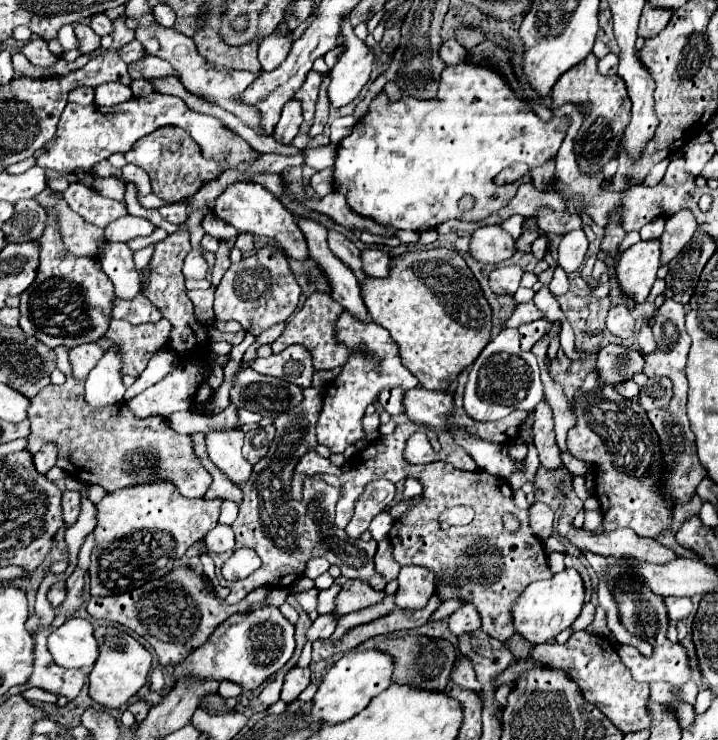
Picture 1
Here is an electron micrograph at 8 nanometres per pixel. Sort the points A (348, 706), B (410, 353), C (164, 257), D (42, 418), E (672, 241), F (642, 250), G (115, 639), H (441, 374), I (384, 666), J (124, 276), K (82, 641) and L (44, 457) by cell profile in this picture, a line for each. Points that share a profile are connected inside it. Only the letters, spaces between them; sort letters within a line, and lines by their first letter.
A I
B H
C
D
E
F
G
J
K
L

